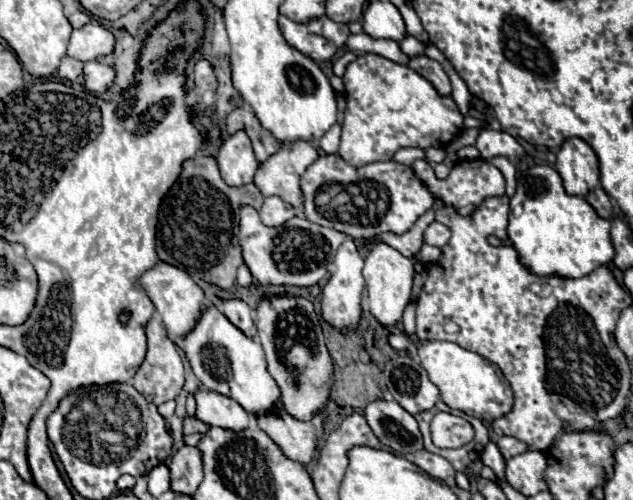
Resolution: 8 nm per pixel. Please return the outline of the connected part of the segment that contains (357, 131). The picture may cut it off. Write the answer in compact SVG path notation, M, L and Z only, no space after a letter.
M368 52L348 64L342 80L346 86L346 110L338 154L352 166L390 160L392 154L404 146L424 150L430 146L446 146L462 130L462 114L456 102L440 96L434 86L410 66Z

